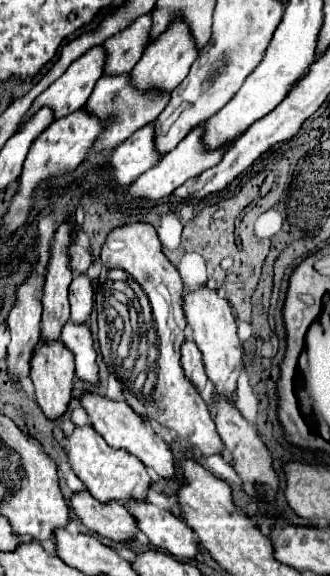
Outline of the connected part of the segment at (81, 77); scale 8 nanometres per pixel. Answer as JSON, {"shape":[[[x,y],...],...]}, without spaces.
{"shape":[[[104,46],[90,48],[84,56],[74,60],[68,66],[68,70],[34,100],[24,120],[28,120],[28,116],[32,116],[34,110],[42,106],[54,108],[56,118],[62,118],[82,108],[88,102],[98,78],[102,76],[104,66],[106,66],[106,48]]]}

